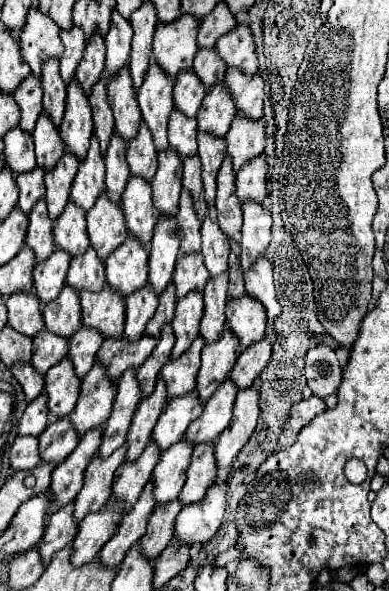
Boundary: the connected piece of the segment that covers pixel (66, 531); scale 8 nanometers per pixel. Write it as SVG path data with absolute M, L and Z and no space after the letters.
M67 504L65 508L61 508L57 514L53 514L49 518L45 534L37 546L41 560L43 560L43 566L47 566L51 562L55 552L63 550L63 546L73 542L73 538L77 534L77 526L73 524L71 514L73 514L73 504Z

